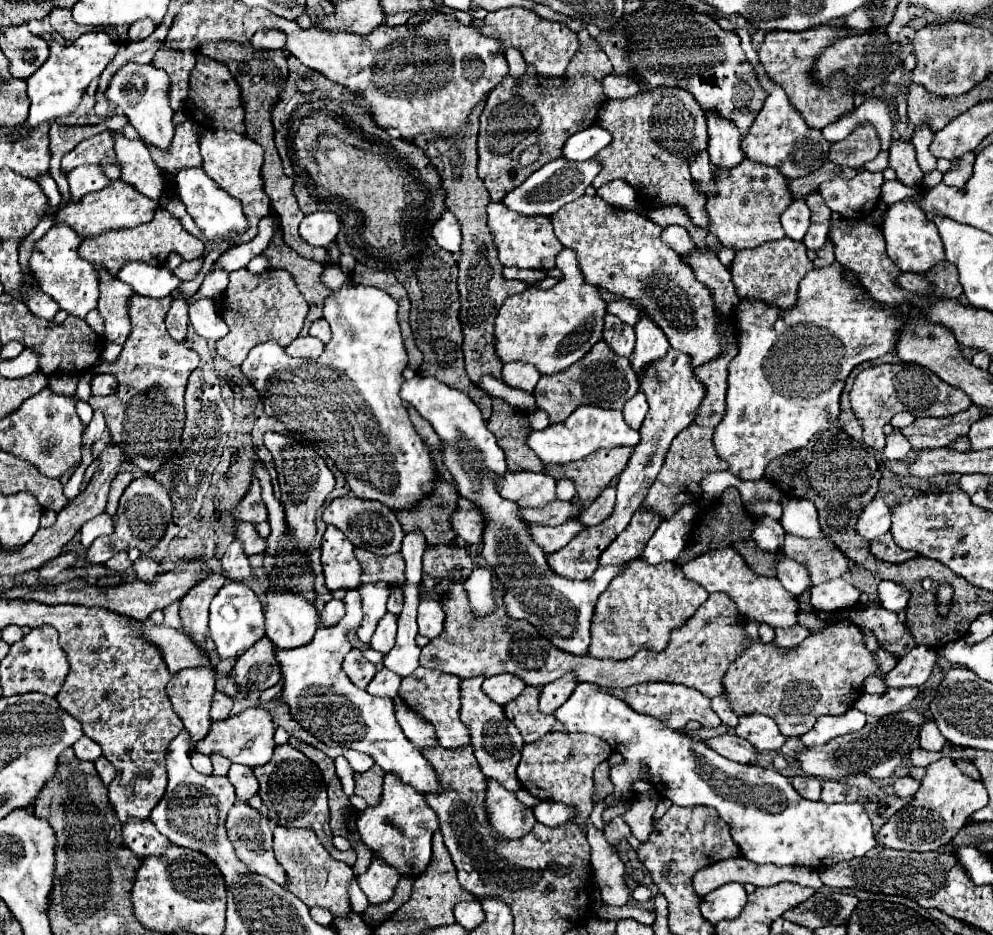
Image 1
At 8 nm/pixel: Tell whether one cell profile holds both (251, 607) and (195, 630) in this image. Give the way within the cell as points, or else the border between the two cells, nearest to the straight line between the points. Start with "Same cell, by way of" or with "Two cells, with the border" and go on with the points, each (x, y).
Two cells, with the border (209, 641), (209, 608), (212, 604), (212, 601), (214, 600), (214, 597), (218, 594), (218, 591), (220, 591), (220, 589), (224, 587), (227, 581)

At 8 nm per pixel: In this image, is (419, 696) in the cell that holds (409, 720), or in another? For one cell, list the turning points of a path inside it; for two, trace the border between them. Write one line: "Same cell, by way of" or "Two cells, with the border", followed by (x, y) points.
Two cells, with the border (398, 696), (408, 704), (408, 707), (411, 707), (411, 710), (420, 713), (426, 721), (429, 721), (435, 727), (437, 744)

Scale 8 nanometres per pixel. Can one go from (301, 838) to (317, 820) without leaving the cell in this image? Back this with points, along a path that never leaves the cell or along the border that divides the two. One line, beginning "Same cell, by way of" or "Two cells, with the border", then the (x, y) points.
Two cells, with the border (274, 826), (285, 827), (291, 830), (311, 829), (334, 859), (343, 861), (352, 868)

